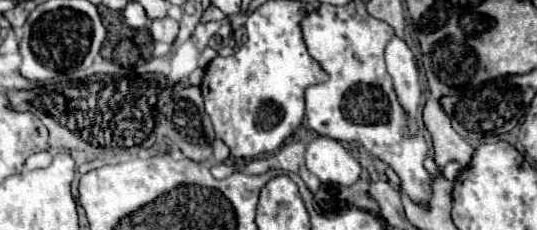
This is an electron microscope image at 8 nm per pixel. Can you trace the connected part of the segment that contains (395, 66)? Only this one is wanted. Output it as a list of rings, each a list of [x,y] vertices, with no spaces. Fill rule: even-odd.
[[[396,35],[390,39],[390,43],[386,45],[386,65],[388,73],[394,79],[398,101],[404,107],[408,119],[414,123],[420,105],[420,85],[414,55],[404,39]]]

